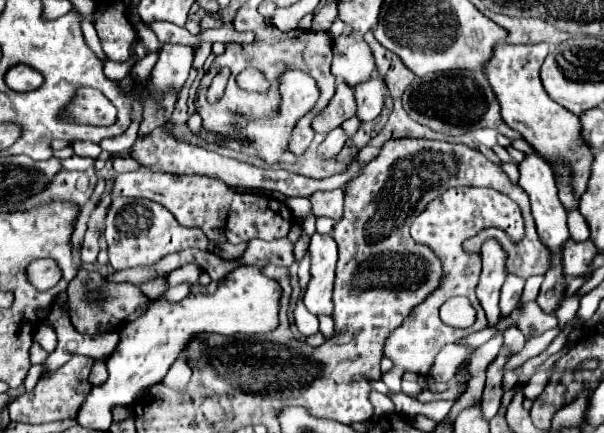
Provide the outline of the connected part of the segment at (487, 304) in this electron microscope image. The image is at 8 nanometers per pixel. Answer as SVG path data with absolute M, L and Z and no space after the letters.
M487 241L481 249L483 255L483 269L479 275L479 283L477 283L477 299L481 303L481 307L485 309L487 315L487 323L489 327L495 327L499 323L499 291L501 285L505 281L505 251L499 247L497 241Z

